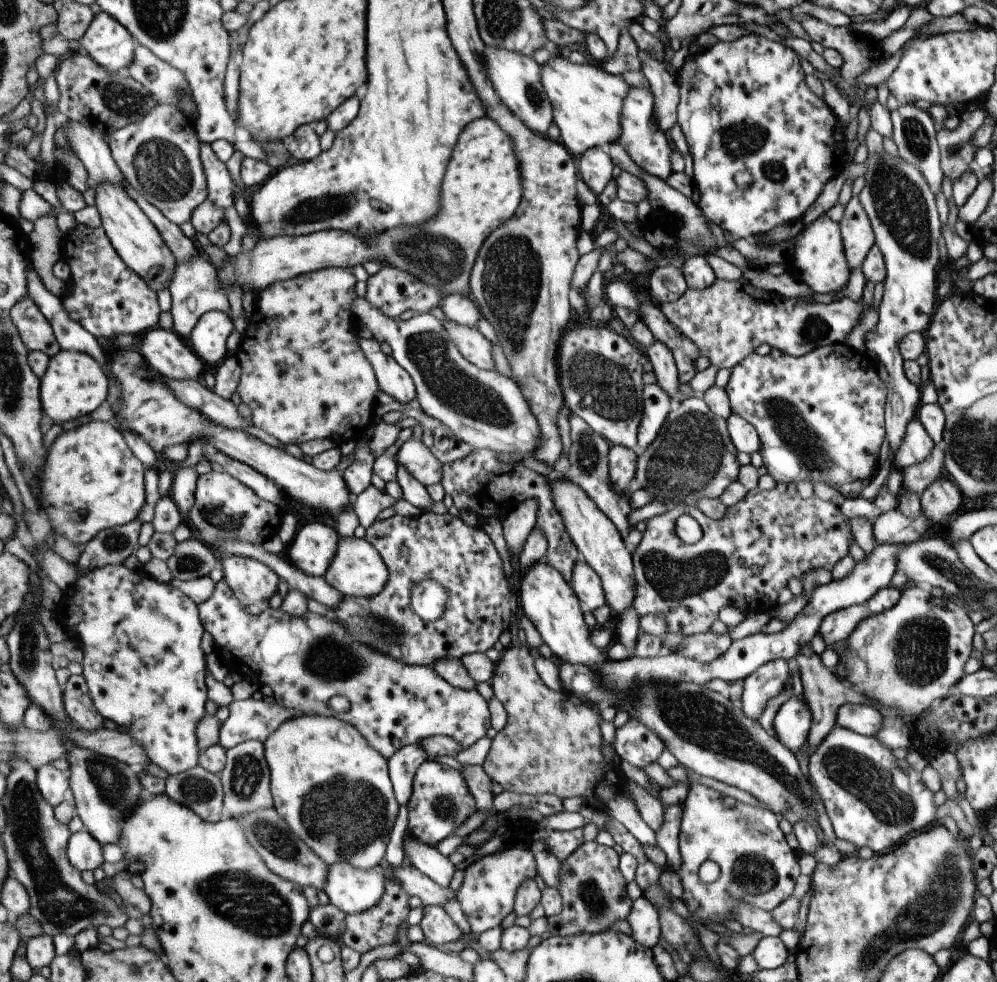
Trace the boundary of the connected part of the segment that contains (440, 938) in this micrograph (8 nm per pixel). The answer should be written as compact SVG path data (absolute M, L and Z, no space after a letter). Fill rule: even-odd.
M441 905L425 906L420 925L427 940L433 945L455 942L463 933L462 928L459 928Z

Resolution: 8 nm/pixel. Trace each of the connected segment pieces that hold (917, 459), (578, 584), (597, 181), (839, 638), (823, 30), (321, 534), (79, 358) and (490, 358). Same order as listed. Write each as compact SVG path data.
M913 418L906 426L898 451L894 454L892 464L904 468L922 463L930 456L934 444L925 432L923 425Z
M585 561L575 565L572 584L586 610L592 611L605 604L600 578Z
M591 147L579 161L580 175L587 188L597 196L605 184L611 180L611 160L605 152L601 152L599 147Z
M866 603L836 610L822 618L817 633L826 648L835 647L837 644L841 644L851 634L857 623L869 616L869 613L870 610Z
M801 15L798 21L811 41L839 52L842 62L837 71L848 82L885 60L881 59L880 41L857 34L849 26L834 27L809 15Z
M317 522L302 527L285 550L289 560L305 574L324 577L338 552L338 529Z
M62 350L57 356L50 357L47 372L41 381L43 410L59 424L91 414L110 395L110 376L99 361L86 352Z
M449 318L441 322L467 360L480 369L495 368L492 342L477 327L466 327Z

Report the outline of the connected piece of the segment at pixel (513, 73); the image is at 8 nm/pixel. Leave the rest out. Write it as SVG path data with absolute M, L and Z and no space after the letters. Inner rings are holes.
M486 46L486 65L488 73L499 96L510 106L510 109L533 131L547 136L549 128L556 122L554 106L546 93L542 81L542 66L533 57L505 49L492 49Z

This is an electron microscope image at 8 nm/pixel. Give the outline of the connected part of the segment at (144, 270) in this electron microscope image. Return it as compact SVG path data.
M101 185L93 189L96 193L95 204L100 208L102 216L102 226L119 256L122 256L123 262L146 280L155 292L161 292L165 288L169 290L170 284L174 282L178 259L150 216L147 216L138 201L131 198L119 185Z

